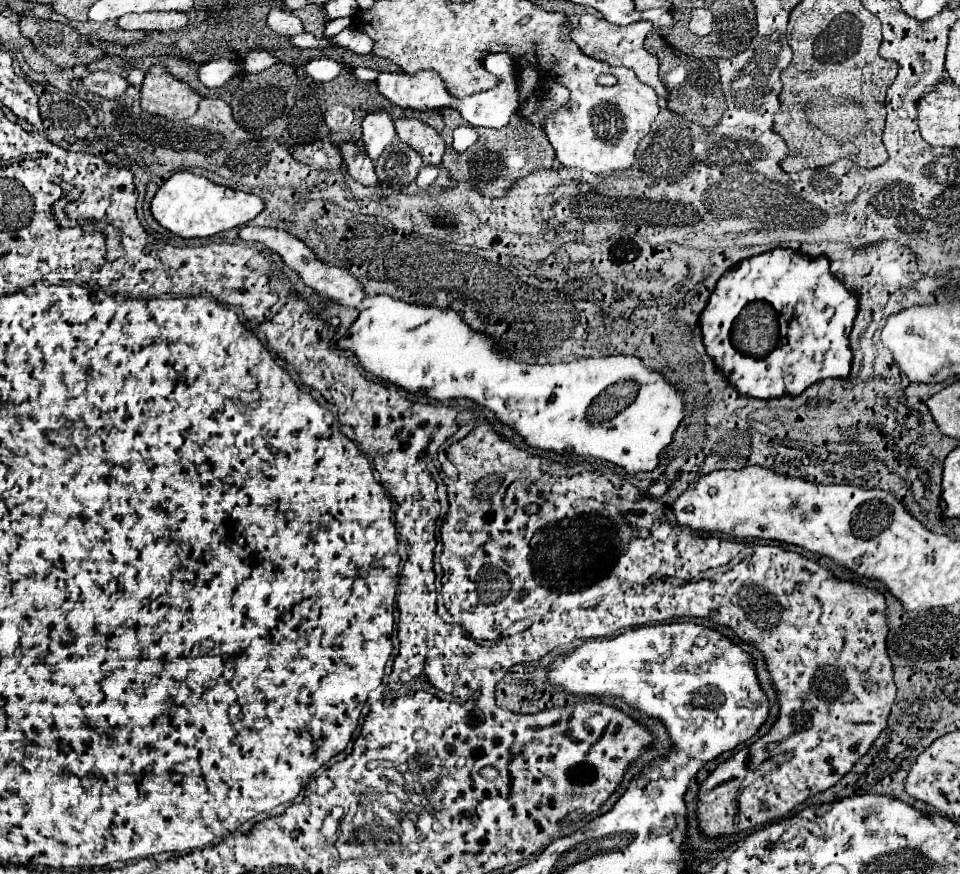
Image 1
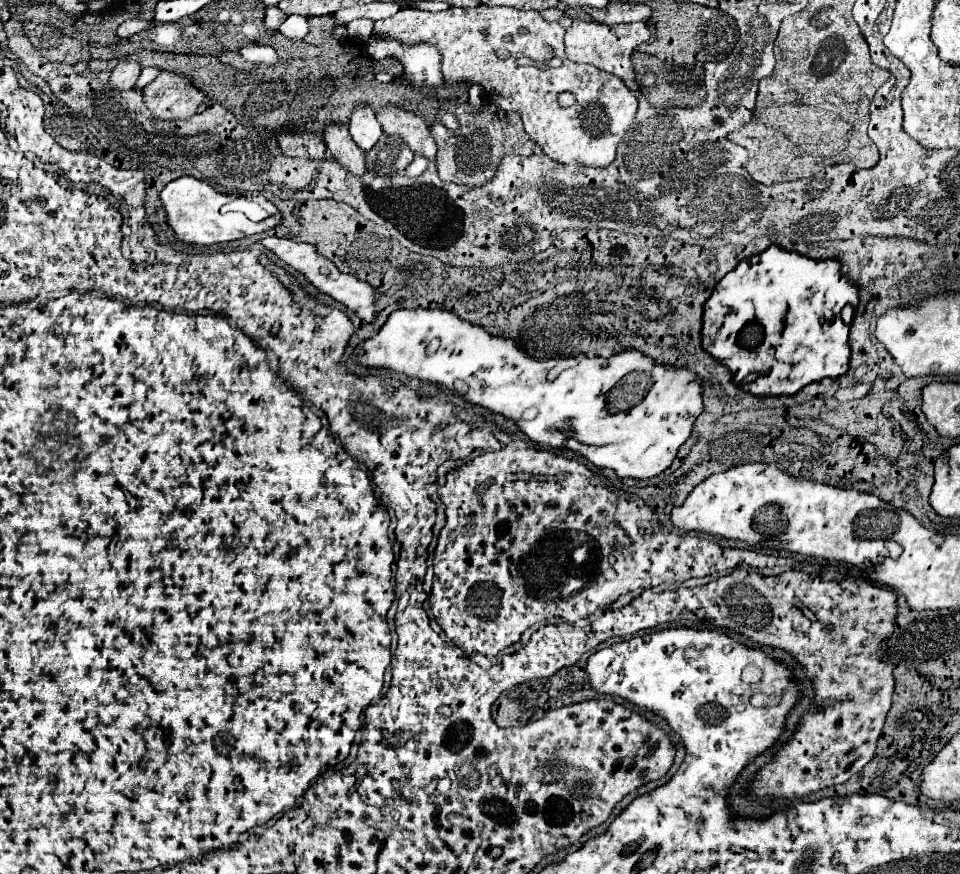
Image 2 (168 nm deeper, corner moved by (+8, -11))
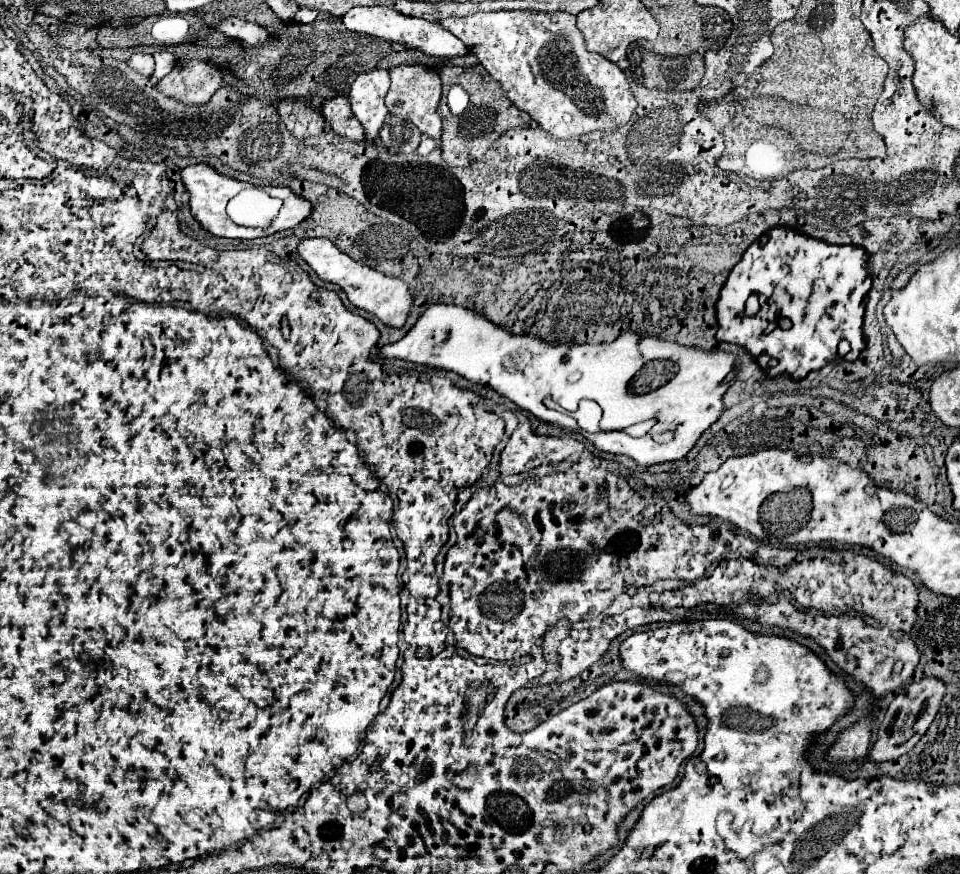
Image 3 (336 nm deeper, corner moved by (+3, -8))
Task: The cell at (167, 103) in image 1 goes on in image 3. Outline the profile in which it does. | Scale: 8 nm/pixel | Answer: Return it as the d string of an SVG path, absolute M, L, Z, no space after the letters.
M181 60L157 88L187 106L203 106L221 88L221 74L215 66L203 60Z

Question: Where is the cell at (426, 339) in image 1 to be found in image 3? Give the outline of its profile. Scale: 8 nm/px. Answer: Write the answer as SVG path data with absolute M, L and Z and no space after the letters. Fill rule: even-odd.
M435 304L435 306L429 306L419 318L417 322L413 324L413 328L397 342L393 344L385 344L381 346L379 354L383 358L401 358L401 360L407 360L407 362L417 362L417 364L425 364L425 366L433 366L433 368L441 368L441 370L449 370L449 372L455 372L463 378L467 378L469 382L473 384L485 384L489 388L493 388L497 394L505 396L507 400L515 402L521 410L533 414L535 418L543 420L543 400L545 398L551 398L553 402L557 402L561 408L565 410L575 410L577 404L587 398L587 400L593 400L601 406L603 410L603 416L601 416L601 422L599 422L599 428L603 432L613 432L613 430L625 430L627 426L633 426L633 424L639 424L639 422L645 422L649 418L657 418L657 424L649 430L649 434L645 436L645 444L633 444L629 446L629 458L637 462L637 466L653 466L653 464L663 464L663 462L673 462L673 460L681 460L693 446L695 442L699 440L699 436L721 416L721 410L723 410L723 402L721 402L721 396L727 392L727 388L735 382L735 376L737 376L737 370L735 370L735 356L733 354L727 354L727 352L705 352L705 350L699 350L699 348L685 348L685 346L679 346L679 344L577 344L577 346L549 346L545 344L543 340L537 340L533 336L515 336L499 326L493 326L489 320L485 320L483 316L477 316L475 312L469 312L467 308L463 306L447 306L447 304ZM663 432L671 432L673 434L673 440L671 442L655 442L653 440L653 434L663 434Z

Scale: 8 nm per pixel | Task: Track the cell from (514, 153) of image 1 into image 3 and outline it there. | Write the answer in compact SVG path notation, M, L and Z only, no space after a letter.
M447 66L447 68L439 68L439 76L443 80L443 96L447 96L447 90L453 84L459 84L471 98L467 110L461 116L453 116L447 108L445 98L441 98L439 102L439 116L443 120L443 136L441 136L441 152L443 152L443 160L449 166L469 166L473 162L483 160L485 152L489 148L493 148L493 144L511 128L529 128L531 126L531 118L527 112L519 110L517 106L513 106L501 92L501 86L485 72L483 66L475 66L475 68L455 68L455 66Z

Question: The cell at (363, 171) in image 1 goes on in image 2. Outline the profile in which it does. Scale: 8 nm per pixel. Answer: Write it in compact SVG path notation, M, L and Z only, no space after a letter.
M326 123L324 127L324 141L332 157L344 165L354 175L362 175L366 171L364 165L364 151L356 147L354 139L348 135L348 127L342 123Z

